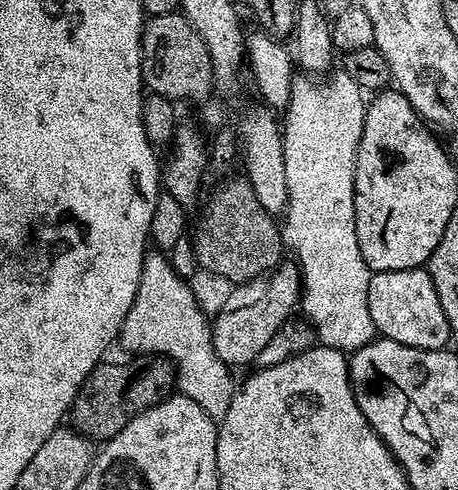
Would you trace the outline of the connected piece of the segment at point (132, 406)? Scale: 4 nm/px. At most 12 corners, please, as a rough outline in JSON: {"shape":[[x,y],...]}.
{"shape":[[153,356],[94,368],[73,401],[72,429],[114,438],[174,393],[175,367]]}

